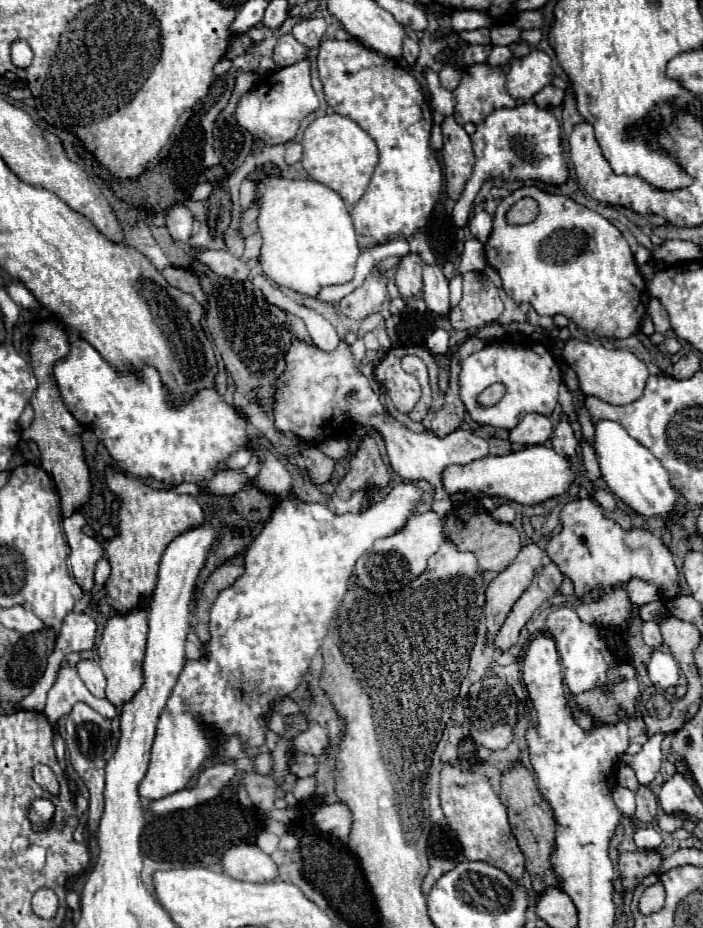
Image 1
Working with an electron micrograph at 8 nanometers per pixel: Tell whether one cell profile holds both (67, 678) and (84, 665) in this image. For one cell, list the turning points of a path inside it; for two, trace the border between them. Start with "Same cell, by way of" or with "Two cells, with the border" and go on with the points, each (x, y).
Two cells, with the border (76, 668), (87, 690), (95, 698), (106, 698)

